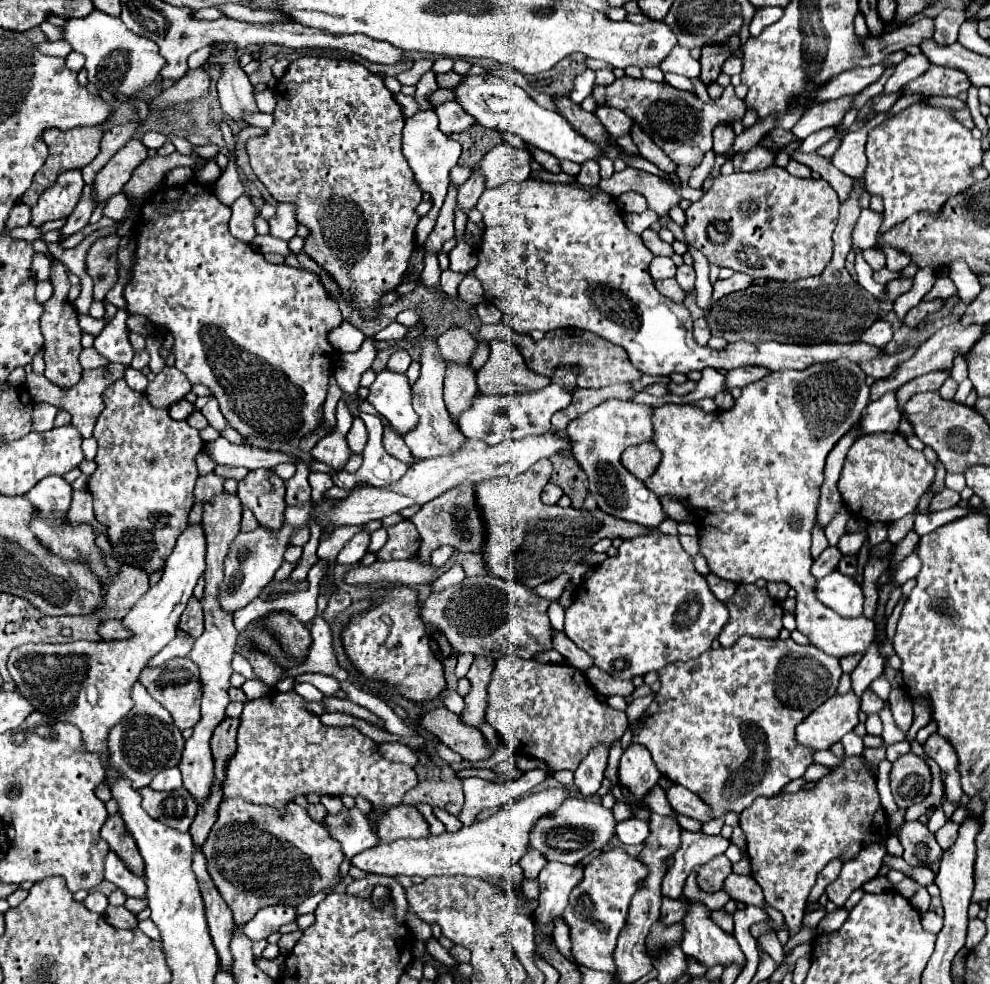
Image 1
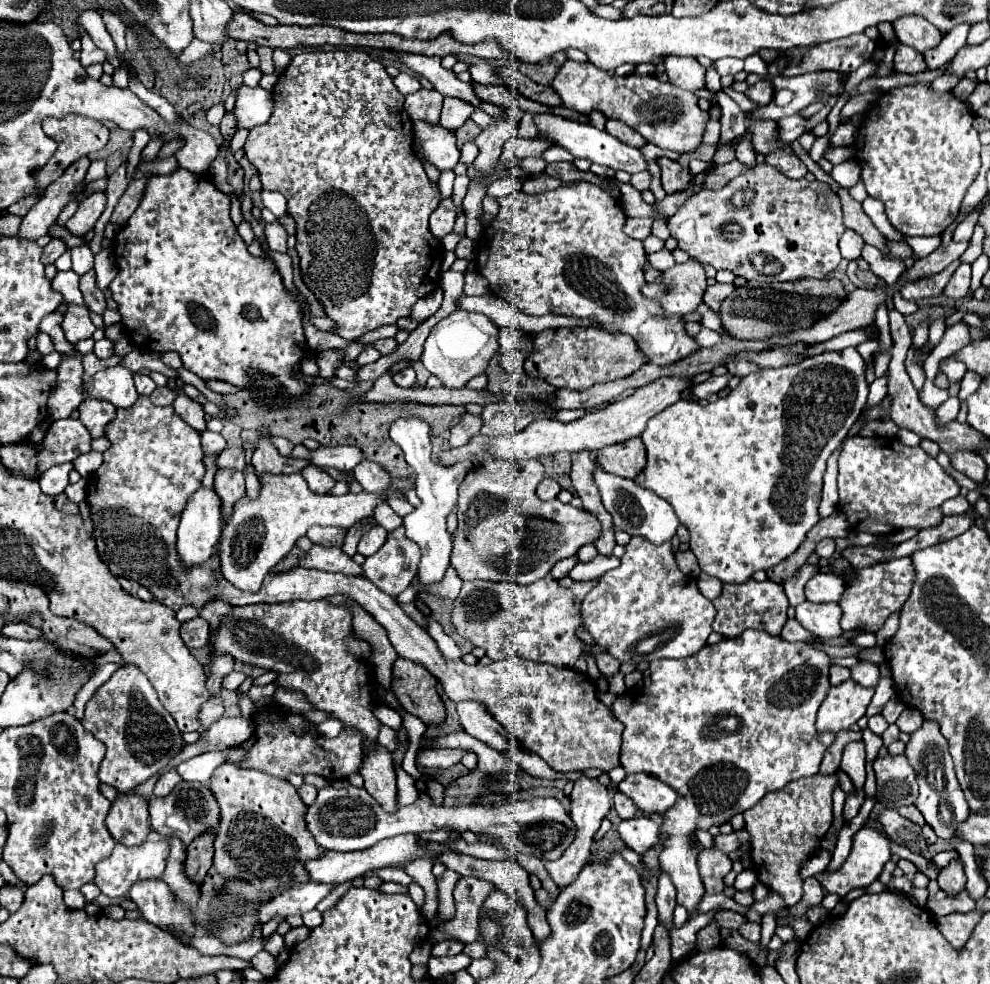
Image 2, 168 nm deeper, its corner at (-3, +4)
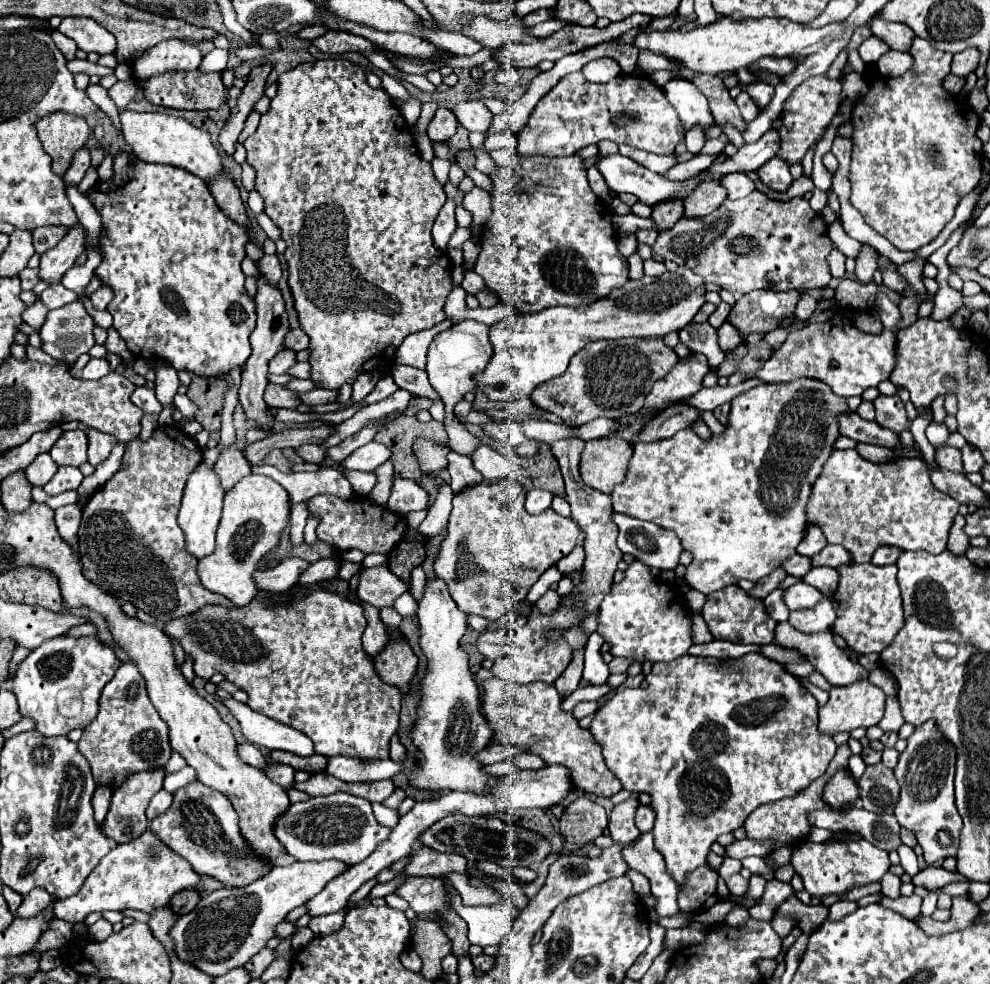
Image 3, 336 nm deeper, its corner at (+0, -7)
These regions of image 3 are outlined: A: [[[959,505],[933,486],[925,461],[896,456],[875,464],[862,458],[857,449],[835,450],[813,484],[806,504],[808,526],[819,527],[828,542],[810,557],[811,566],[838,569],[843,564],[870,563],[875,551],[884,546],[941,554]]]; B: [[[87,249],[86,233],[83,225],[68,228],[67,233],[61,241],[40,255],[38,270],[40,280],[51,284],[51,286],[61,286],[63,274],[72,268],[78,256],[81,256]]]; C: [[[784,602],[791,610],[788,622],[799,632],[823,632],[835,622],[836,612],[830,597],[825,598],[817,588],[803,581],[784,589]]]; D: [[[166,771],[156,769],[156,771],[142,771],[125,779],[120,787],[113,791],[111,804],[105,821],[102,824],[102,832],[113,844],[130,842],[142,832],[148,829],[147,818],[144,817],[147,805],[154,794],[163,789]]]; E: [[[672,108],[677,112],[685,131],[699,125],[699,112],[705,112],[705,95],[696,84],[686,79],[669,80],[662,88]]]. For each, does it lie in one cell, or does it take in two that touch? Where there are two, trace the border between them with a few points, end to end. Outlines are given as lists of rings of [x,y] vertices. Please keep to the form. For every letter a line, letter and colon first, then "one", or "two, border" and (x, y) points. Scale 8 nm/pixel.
A: two, border (828, 543), (840, 545), (851, 556), (852, 563)
B: one
C: two, border (825, 598), (810, 607), (791, 611)
D: one
E: one

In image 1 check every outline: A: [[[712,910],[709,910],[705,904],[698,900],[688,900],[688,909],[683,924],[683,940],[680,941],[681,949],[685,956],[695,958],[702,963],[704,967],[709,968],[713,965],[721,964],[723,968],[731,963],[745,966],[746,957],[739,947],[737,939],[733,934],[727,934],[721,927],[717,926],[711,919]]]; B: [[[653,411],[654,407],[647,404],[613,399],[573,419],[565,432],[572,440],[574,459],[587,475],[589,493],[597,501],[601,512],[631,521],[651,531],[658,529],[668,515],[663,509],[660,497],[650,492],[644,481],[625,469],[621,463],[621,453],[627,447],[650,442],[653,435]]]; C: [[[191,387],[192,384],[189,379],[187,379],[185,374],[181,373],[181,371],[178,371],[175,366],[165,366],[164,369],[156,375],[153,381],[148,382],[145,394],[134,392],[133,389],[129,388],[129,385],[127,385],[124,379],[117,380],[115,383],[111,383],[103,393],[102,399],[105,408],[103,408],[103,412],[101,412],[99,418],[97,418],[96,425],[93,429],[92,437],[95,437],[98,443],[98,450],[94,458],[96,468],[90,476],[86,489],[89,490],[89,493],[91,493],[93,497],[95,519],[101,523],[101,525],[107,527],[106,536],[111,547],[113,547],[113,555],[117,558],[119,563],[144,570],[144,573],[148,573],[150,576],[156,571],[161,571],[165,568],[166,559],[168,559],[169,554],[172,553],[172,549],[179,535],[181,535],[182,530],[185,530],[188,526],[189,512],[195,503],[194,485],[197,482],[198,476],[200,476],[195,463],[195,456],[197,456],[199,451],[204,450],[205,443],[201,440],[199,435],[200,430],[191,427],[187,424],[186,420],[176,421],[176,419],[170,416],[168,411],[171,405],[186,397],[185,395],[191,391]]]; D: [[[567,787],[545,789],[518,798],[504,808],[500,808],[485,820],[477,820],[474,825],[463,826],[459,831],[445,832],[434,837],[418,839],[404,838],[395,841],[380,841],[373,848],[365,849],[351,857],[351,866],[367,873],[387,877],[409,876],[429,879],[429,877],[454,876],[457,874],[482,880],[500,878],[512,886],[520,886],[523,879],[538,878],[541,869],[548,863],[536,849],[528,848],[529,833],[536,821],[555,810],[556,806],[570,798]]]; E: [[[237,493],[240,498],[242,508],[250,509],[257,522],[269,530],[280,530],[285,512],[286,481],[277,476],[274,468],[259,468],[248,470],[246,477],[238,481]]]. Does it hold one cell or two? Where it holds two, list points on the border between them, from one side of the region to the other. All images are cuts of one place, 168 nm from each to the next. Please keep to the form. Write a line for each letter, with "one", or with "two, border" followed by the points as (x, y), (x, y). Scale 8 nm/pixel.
A: one
B: one
C: two, border (143, 394), (154, 406), (168, 409)
D: two, border (528, 848), (519, 860), (519, 866), (524, 878)
E: one

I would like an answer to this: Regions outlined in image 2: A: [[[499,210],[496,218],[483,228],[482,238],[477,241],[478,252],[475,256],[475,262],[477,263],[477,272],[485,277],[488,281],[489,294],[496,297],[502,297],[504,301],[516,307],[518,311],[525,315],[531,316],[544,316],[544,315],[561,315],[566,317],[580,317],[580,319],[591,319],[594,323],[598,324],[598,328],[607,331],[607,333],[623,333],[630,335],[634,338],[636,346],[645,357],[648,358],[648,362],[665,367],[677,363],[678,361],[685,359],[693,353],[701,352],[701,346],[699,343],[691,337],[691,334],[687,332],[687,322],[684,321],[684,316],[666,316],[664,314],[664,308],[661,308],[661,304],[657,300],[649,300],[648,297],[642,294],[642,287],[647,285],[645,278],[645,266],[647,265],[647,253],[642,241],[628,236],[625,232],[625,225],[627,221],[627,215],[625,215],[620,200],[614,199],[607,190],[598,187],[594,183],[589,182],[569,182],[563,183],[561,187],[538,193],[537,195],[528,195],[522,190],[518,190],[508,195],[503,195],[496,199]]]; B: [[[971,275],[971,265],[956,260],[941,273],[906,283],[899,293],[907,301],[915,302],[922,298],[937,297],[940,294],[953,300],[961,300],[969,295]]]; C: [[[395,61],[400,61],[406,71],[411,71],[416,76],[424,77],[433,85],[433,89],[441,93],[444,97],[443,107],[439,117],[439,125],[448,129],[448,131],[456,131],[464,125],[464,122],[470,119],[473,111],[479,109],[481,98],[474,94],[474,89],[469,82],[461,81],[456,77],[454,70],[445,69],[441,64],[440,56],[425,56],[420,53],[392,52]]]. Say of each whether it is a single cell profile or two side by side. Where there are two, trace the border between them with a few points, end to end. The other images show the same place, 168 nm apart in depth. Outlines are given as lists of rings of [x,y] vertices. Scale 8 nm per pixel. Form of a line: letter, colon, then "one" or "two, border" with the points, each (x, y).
A: one
B: two, border (961, 262), (943, 287), (943, 293)
C: two, border (444, 97), (457, 97), (465, 100), (475, 108)

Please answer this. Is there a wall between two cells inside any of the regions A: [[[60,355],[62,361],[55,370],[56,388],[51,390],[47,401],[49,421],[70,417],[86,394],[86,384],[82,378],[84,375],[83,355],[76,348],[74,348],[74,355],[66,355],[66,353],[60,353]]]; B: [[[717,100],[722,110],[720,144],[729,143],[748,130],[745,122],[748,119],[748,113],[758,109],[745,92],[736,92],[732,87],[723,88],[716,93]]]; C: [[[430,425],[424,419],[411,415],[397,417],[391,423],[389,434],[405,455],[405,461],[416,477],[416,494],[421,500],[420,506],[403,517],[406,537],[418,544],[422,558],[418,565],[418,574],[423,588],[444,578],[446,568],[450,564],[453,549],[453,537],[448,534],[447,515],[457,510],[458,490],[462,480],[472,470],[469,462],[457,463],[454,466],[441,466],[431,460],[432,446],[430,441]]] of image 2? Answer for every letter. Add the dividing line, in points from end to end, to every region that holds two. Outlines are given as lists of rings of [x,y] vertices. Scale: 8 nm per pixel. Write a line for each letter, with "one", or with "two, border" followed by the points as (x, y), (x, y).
A: one
B: two, border (721, 90), (732, 97), (747, 114)
C: one

